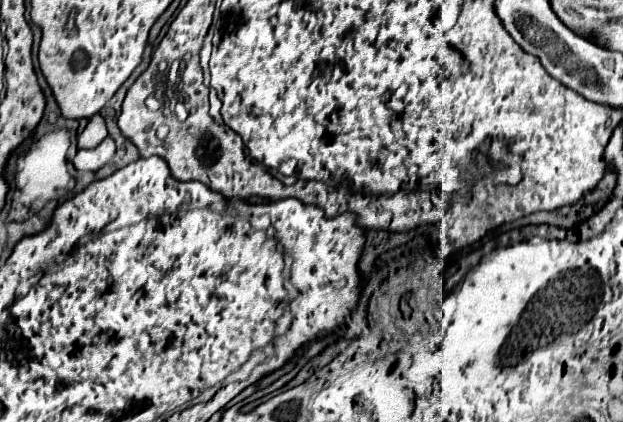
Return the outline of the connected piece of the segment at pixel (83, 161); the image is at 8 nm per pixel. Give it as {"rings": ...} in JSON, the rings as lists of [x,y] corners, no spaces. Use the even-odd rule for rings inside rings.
{"rings":[[[106,137],[98,149],[83,149],[78,150],[76,159],[74,159],[74,165],[80,169],[80,171],[98,171],[102,169],[116,153],[116,145],[110,137]]]}

